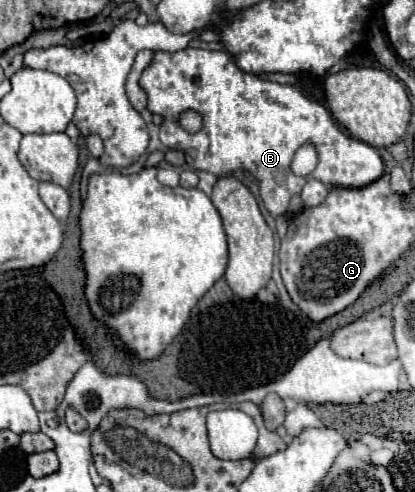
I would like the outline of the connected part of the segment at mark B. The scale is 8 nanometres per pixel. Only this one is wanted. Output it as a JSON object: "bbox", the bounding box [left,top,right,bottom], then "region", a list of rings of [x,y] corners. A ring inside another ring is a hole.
{"bbox":[139,48,383,218],"region":[[[185,48],[179,52],[155,52],[153,62],[145,68],[139,86],[147,94],[147,108],[153,114],[165,116],[165,122],[159,130],[159,140],[175,150],[183,150],[187,164],[195,170],[205,170],[215,176],[225,174],[225,170],[249,170],[259,180],[259,196],[273,218],[287,212],[291,196],[299,194],[307,178],[295,176],[291,172],[291,160],[299,146],[313,144],[317,150],[317,168],[311,172],[311,178],[321,180],[329,186],[341,188],[361,188],[383,176],[383,160],[377,148],[349,136],[331,112],[309,98],[305,98],[297,88],[289,84],[280,84],[257,78],[243,72],[223,50],[203,50],[203,48]],[[183,110],[195,110],[203,116],[203,128],[197,134],[189,134],[177,126],[177,118]]]}

